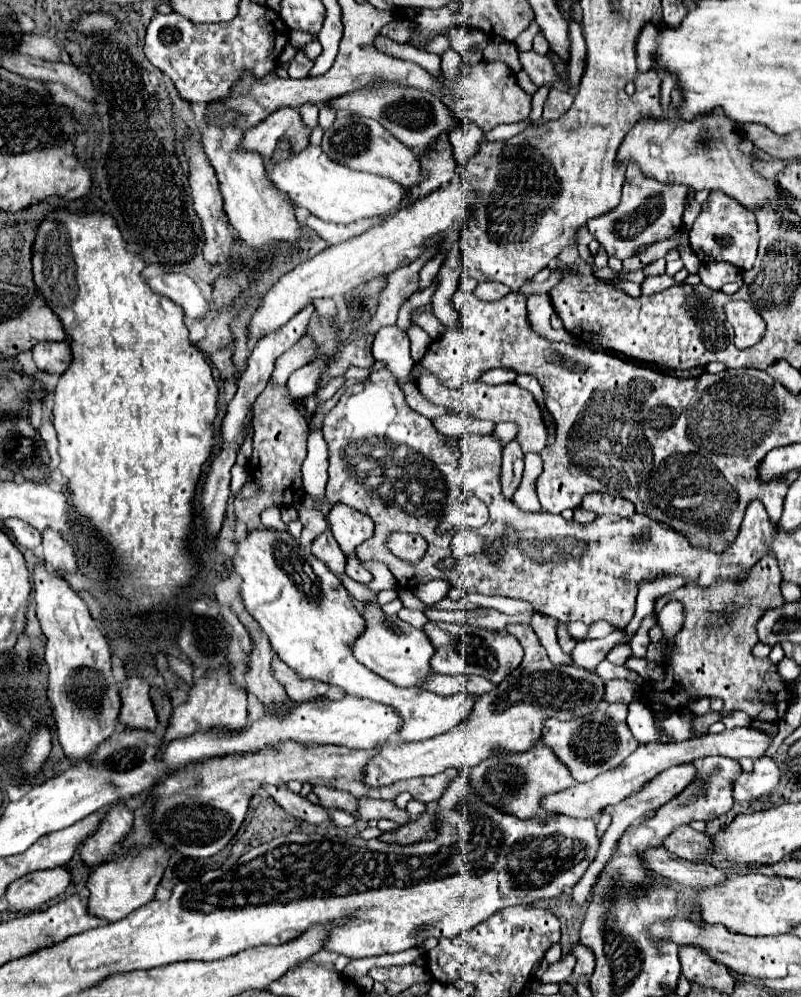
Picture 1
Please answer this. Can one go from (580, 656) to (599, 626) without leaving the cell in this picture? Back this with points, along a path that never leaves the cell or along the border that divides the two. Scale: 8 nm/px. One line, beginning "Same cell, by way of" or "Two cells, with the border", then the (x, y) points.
Two cells, with the border (584, 639), (592, 640), (604, 638), (619, 630)

